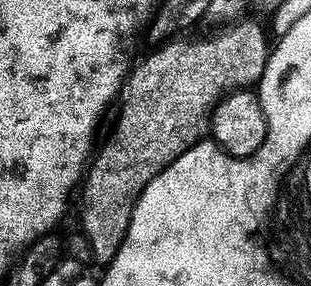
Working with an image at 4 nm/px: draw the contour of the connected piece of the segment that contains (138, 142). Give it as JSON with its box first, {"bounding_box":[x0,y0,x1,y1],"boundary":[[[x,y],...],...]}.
{"bounding_box":[80,18,270,266],"boundary":[[[251,18],[243,19],[241,22],[231,23],[224,32],[219,36],[214,36],[211,40],[178,40],[182,38],[174,38],[169,42],[158,46],[158,49],[143,62],[142,65],[135,67],[127,77],[125,85],[120,93],[120,105],[122,109],[118,112],[118,121],[114,124],[114,129],[110,132],[110,137],[106,140],[106,145],[102,149],[97,149],[96,155],[93,157],[92,163],[89,165],[88,171],[84,176],[84,183],[80,188],[80,196],[82,192],[82,228],[86,231],[86,240],[90,243],[100,264],[105,266],[109,264],[118,248],[122,245],[122,240],[126,236],[128,226],[132,222],[132,214],[136,210],[136,202],[140,198],[140,194],[148,186],[148,182],[152,182],[152,178],[156,178],[156,174],[160,174],[160,170],[164,170],[176,158],[180,158],[180,154],[184,154],[184,150],[188,150],[193,144],[199,144],[200,141],[207,139],[208,133],[212,128],[212,117],[214,107],[221,102],[224,97],[235,90],[250,90],[257,85],[262,79],[264,70],[266,69],[266,59],[270,56],[270,48],[266,44],[266,32]]]}

